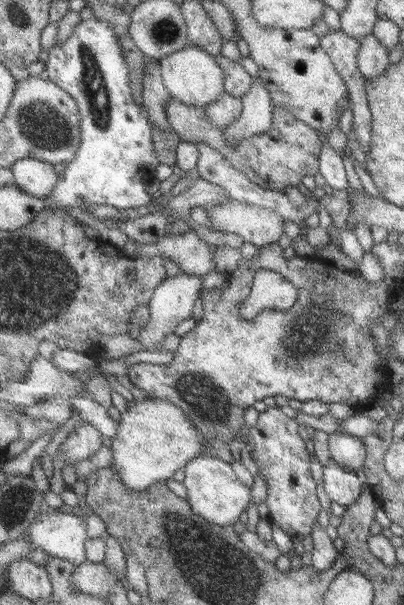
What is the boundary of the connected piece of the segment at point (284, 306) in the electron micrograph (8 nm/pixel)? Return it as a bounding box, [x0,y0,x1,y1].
[240,269,299,320]

